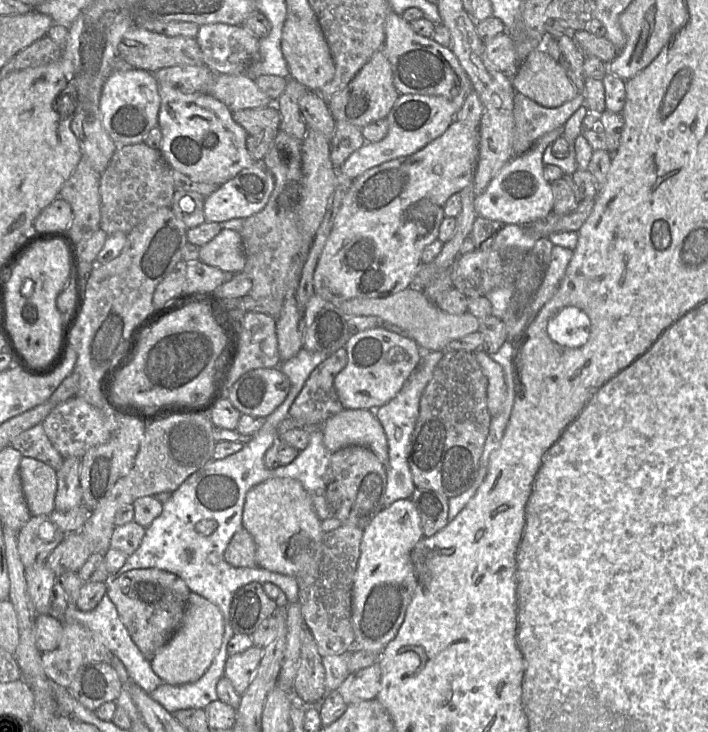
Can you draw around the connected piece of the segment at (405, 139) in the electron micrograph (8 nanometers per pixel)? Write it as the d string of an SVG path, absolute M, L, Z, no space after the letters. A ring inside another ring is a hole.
M400 94L386 119L389 123L387 135L378 142L365 142L354 151L338 168L341 173L355 179L370 168L414 154L447 130L455 120L455 108L451 99L443 96Z

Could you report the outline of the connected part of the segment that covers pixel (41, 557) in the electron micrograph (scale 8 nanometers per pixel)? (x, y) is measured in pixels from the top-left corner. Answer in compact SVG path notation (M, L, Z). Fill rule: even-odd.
M33 515L17 533L18 552L24 567L46 563L56 546L65 538L50 515Z

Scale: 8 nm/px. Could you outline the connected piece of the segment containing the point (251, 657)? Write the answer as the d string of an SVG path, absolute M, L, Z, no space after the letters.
M253 645L241 653L228 656L224 676L230 680L240 696L245 693L253 680L262 654L263 647Z

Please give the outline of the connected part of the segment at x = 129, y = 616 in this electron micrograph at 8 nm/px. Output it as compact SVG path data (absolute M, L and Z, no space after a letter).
M158 568L127 571L107 585L106 595L117 608L119 617L144 657L151 662L171 639L182 622L191 590L185 581Z

